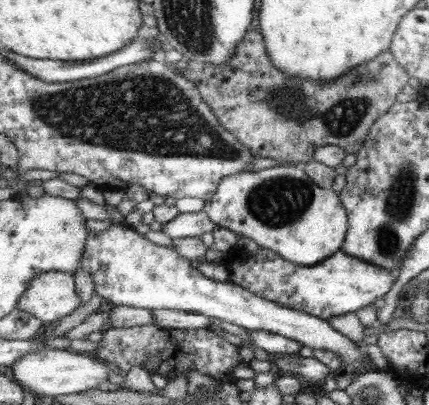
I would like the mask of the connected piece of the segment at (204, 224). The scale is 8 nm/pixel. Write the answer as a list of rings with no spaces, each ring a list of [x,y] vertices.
[[[204,211],[198,213],[180,213],[172,222],[164,224],[164,232],[172,240],[186,237],[201,237],[206,232],[213,232],[216,225]]]

